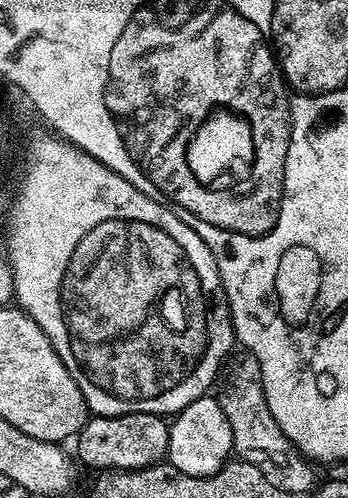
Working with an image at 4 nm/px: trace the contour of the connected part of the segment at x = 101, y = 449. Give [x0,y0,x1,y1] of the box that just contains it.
[77,412,169,470]

